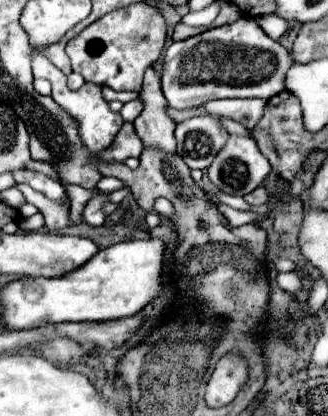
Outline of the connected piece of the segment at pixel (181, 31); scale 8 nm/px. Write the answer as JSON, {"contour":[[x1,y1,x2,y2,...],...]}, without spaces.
{"contour":[[179,22,175,26,175,32,173,32,173,40,183,40,183,38,189,38,189,36,195,36,195,34,201,34,205,28,189,28,185,26,183,22]]}

